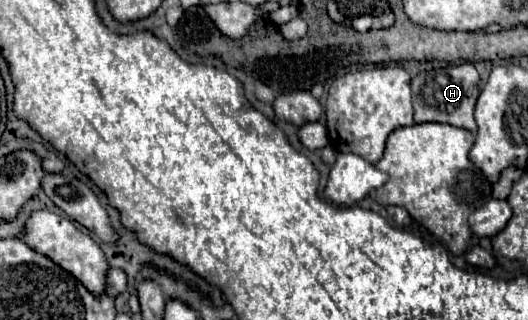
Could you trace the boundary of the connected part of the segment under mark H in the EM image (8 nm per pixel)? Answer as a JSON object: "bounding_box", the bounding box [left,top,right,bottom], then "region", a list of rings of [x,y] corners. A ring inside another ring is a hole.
{"bounding_box":[412,63,478,133],"region":[[[472,63],[452,65],[438,71],[418,73],[412,79],[412,107],[414,107],[414,123],[448,123],[454,127],[462,127],[470,133],[476,133],[474,121],[474,105],[478,97],[478,71]]]}

